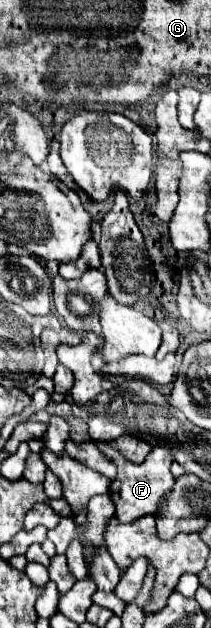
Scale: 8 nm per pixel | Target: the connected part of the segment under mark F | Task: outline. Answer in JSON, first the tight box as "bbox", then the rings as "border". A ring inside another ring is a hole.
{"bbox":[96,443,174,523],"border":[[[96,443],[97,447],[109,459],[116,463],[118,475],[110,485],[110,497],[114,501],[114,516],[122,523],[132,523],[132,519],[138,519],[142,515],[158,515],[162,499],[170,493],[170,487],[174,485],[174,475],[170,473],[170,465],[174,461],[172,453],[166,447],[154,447],[150,455],[144,459],[144,463],[136,465],[126,461],[122,454],[113,449],[108,443]]]}

